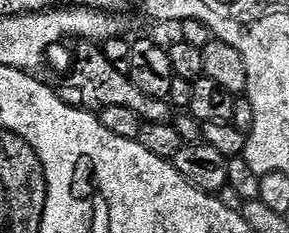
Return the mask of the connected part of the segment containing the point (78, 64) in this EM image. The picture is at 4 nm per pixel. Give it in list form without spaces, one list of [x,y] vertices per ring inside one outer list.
[[[85,41],[77,44],[78,52],[74,55],[74,64],[70,67],[70,76],[66,83],[74,90],[74,95],[65,96],[66,103],[73,107],[81,107],[83,111],[101,112],[103,107],[124,105],[124,109],[132,109],[147,123],[171,122],[172,108],[164,99],[148,97],[148,93],[140,93],[136,85],[132,85],[129,75],[120,69],[112,69],[108,57],[104,57],[101,46]]]

